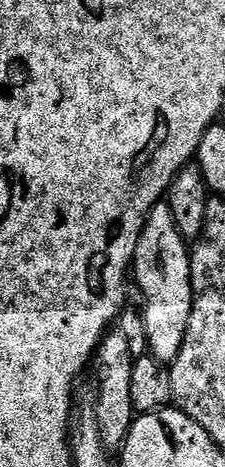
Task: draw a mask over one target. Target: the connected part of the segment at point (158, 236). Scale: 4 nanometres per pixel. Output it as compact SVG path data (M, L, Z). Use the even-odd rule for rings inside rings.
M168 203L157 204L145 218L141 237L135 246L131 276L134 281L137 279L137 288L145 299L145 340L149 343L148 355L164 366L172 365L173 359L179 354L191 318L193 279L190 259L187 241L179 234L179 226L175 226L175 214L171 214Z

